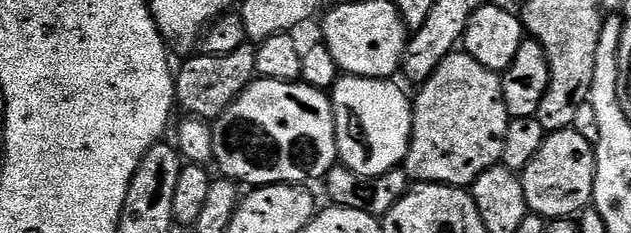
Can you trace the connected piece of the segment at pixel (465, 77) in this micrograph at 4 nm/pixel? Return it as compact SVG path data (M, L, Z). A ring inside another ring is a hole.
M452 53L448 57L444 57L444 61L440 61L440 65L432 73L432 77L428 77L426 83L421 84L417 88L418 96L413 96L414 105L414 132L410 138L410 151L406 155L404 170L411 180L418 183L443 183L446 187L460 187L463 189L473 185L479 177L488 169L499 166L504 153L504 137L508 133L508 125L511 117L508 109L504 105L504 93L502 92L502 81L497 71L489 71L484 69L484 65L480 65L480 61L476 61L472 56L465 53Z

